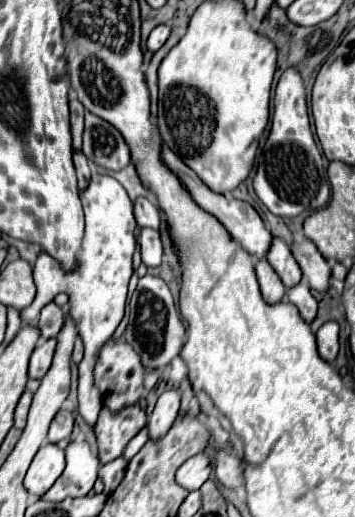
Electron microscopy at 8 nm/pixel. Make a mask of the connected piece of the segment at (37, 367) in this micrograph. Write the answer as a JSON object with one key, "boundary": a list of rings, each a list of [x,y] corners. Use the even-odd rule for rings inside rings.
{"boundary":[[[50,338],[50,340],[44,340],[42,344],[38,344],[32,352],[32,358],[30,358],[30,378],[40,378],[44,376],[44,372],[48,372],[50,364],[52,364],[52,352],[56,348],[56,338]]]}

